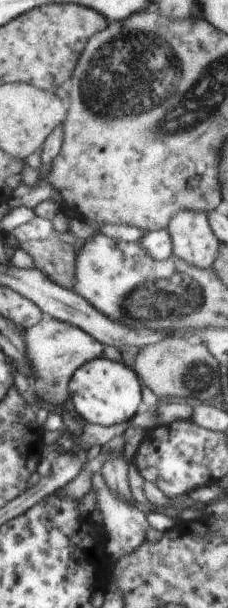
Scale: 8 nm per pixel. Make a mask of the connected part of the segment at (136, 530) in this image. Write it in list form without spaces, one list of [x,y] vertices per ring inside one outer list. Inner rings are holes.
[[[93,475],[93,489],[95,489],[98,509],[100,511],[103,523],[103,530],[105,531],[108,541],[106,542],[105,551],[111,558],[121,561],[127,555],[134,553],[147,540],[147,529],[149,529],[149,521],[147,521],[147,511],[145,509],[137,509],[135,504],[127,502],[119,498],[105,482],[103,475]]]

